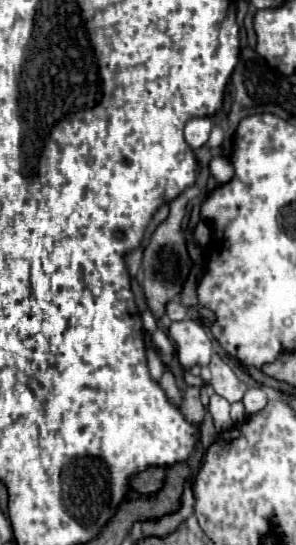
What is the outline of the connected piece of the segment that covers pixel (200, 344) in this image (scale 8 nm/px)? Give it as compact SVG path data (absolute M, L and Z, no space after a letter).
M189 318L173 322L169 328L169 338L175 342L177 358L185 370L191 366L207 366L213 356L213 342L205 328Z

